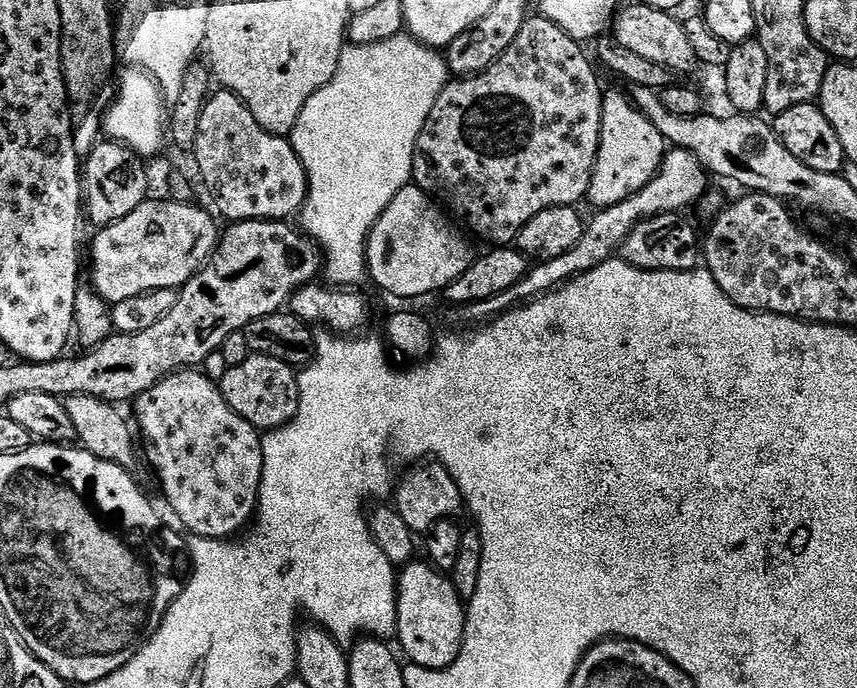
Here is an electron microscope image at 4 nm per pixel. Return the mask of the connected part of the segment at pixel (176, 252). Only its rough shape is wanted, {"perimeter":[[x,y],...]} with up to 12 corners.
{"perimeter":[[149,198],[92,240],[111,306],[183,288],[222,235],[197,204]]}

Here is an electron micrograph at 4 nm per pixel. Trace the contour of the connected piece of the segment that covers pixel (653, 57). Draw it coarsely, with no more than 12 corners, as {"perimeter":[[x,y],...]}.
{"perimeter":[[625,3],[616,43],[670,74],[701,67],[671,11]]}

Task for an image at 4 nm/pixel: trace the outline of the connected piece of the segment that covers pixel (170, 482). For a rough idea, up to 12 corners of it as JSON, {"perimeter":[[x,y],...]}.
{"perimeter":[[200,370],[134,402],[189,533],[227,540],[260,503],[261,433]]}

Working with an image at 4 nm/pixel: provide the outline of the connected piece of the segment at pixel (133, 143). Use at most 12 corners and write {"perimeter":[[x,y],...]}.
{"perimeter":[[136,66],[102,116],[109,141],[145,158],[166,144],[166,105]]}

